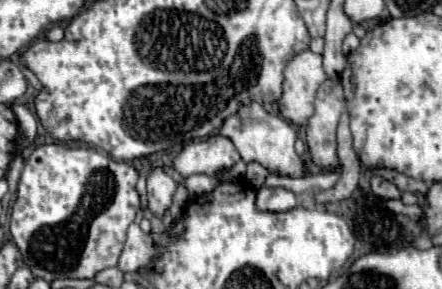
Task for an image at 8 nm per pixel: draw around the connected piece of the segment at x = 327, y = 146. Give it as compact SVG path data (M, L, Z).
M327 79L315 97L315 113L307 123L307 147L313 161L321 167L339 165L335 129L341 111L345 109L343 87L339 79Z

